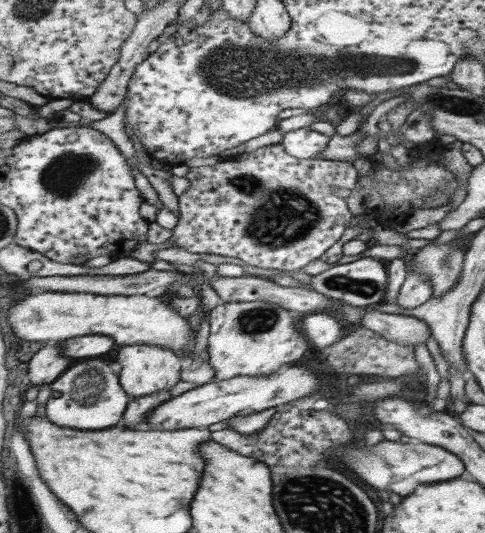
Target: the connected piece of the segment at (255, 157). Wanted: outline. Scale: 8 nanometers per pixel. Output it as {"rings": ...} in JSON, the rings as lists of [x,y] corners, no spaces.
{"rings":[[[281,143],[274,146],[267,146],[251,153],[239,154],[235,157],[225,158],[213,166],[189,167],[189,172],[185,177],[191,180],[191,187],[183,194],[178,196],[179,199],[179,215],[180,221],[177,227],[173,229],[171,238],[163,244],[151,244],[149,242],[142,243],[130,255],[135,259],[140,259],[152,264],[155,261],[153,253],[157,249],[169,249],[169,247],[181,247],[191,253],[213,253],[215,255],[223,255],[225,257],[235,257],[244,261],[247,265],[253,267],[261,267],[263,269],[277,269],[281,271],[300,270],[305,265],[309,265],[311,261],[323,257],[331,247],[342,240],[346,229],[353,219],[354,213],[351,213],[349,203],[345,198],[335,195],[335,187],[349,187],[353,181],[359,178],[357,167],[350,161],[324,160],[317,157],[316,159],[299,159],[290,152],[286,151],[286,147]]]}

